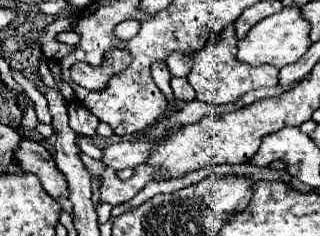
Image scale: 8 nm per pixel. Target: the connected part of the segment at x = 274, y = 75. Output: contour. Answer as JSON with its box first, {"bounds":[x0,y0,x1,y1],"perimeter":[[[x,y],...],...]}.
{"bounds":[188,30,278,106],"perimeter":[[[234,30],[222,32],[222,38],[214,46],[206,46],[198,50],[192,56],[192,72],[188,74],[190,86],[196,90],[196,100],[208,102],[212,106],[222,106],[236,102],[242,94],[256,90],[260,86],[276,86],[278,84],[278,68],[272,68],[270,64],[266,66],[250,66],[250,64],[240,64],[236,60],[236,36]]]}

